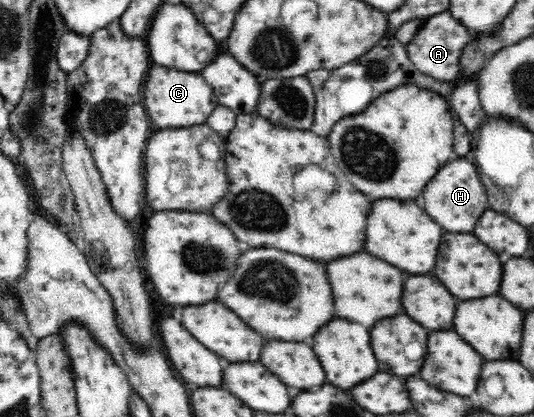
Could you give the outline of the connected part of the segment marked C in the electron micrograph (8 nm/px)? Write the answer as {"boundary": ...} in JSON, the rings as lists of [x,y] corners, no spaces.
{"boundary":[[[154,67],[146,79],[144,87],[146,111],[156,127],[190,127],[200,125],[216,109],[218,99],[212,87],[198,73],[176,71],[172,67]]]}

